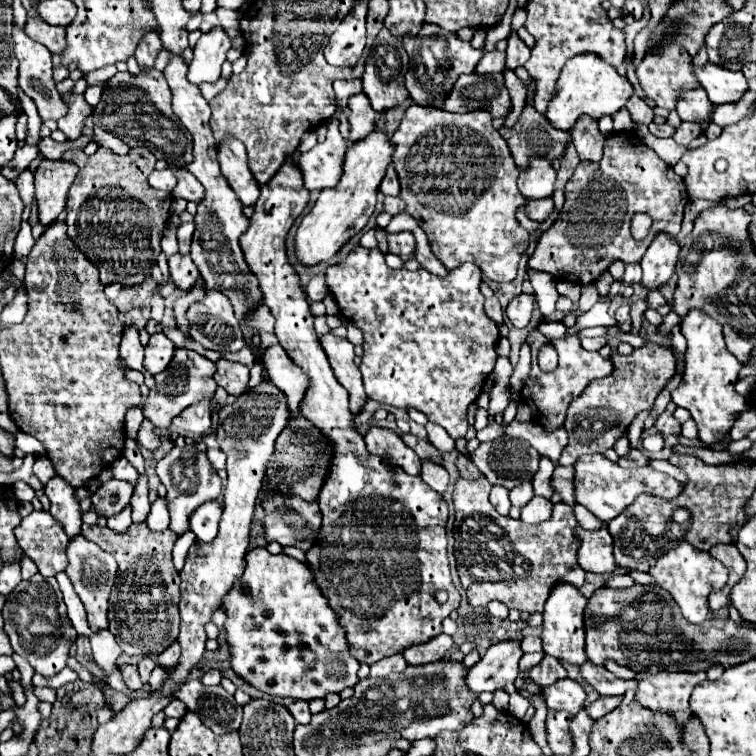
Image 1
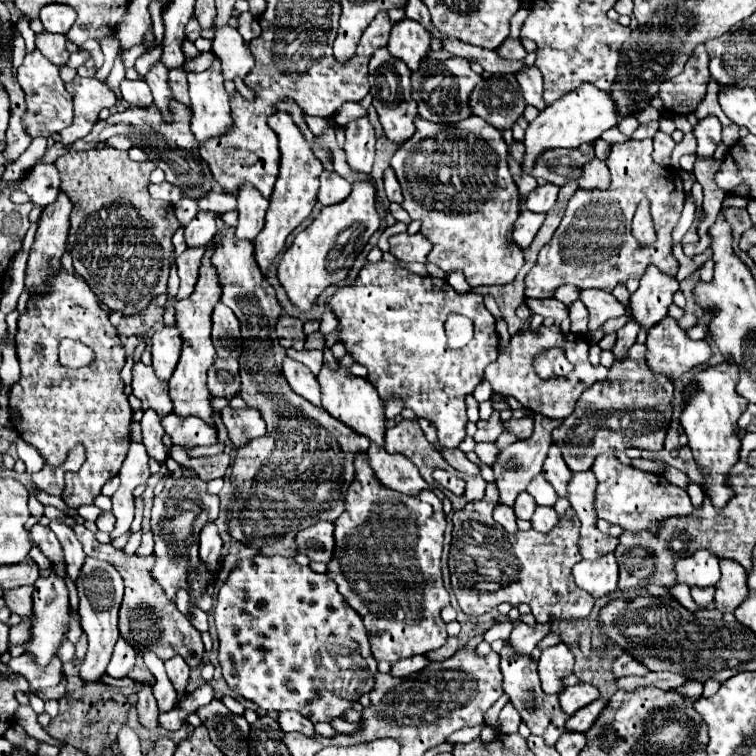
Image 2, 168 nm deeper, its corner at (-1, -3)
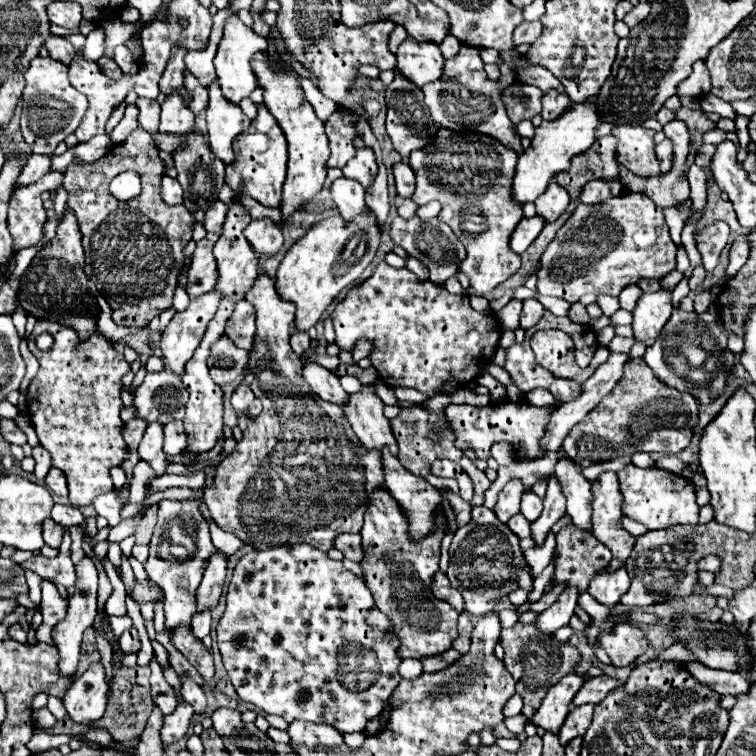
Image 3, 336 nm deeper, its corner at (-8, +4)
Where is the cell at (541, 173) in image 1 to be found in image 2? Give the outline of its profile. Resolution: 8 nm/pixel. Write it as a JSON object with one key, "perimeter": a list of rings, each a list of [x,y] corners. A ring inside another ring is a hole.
{"perimeter":[[[541,185],[537,189],[533,189],[529,195],[527,195],[527,209],[533,211],[533,213],[549,213],[557,201],[557,193],[559,193],[559,187],[557,185]]]}

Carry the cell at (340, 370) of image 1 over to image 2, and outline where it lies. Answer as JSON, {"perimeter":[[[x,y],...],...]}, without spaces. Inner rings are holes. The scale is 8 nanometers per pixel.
{"perimeter":[[[323,367],[321,373],[317,375],[317,379],[321,383],[323,409],[329,411],[335,419],[345,423],[347,427],[351,427],[355,433],[365,435],[367,439],[371,439],[375,445],[383,445],[383,437],[385,437],[385,409],[381,405],[381,399],[377,395],[377,391],[373,389],[373,385],[369,385],[367,379],[353,377],[349,373],[349,369],[345,369],[345,367],[339,367],[337,371],[331,371],[331,369]]]}

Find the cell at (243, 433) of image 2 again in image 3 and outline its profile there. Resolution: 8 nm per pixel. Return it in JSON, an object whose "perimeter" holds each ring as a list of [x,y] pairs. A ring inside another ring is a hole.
{"perimeter":[[[242,382],[242,384],[234,390],[234,394],[232,394],[232,406],[234,406],[234,410],[236,410],[236,414],[238,414],[240,418],[252,420],[252,416],[248,414],[248,408],[250,408],[252,400],[254,400],[254,394],[252,394],[250,386]]]}

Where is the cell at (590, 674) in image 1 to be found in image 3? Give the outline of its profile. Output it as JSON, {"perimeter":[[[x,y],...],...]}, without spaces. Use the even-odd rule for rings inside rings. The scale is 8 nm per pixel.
{"perimeter":[[[688,662],[684,664],[686,672],[690,672],[700,684],[708,684],[714,692],[718,694],[740,694],[744,692],[750,682],[736,674],[736,672],[726,672],[726,670],[712,670],[712,668],[706,668],[704,664],[700,662]]]}

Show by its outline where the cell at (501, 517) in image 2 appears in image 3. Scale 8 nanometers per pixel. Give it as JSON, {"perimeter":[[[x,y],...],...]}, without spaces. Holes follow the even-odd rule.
{"perimeter":[[[514,514],[508,520],[508,526],[514,530],[514,534],[518,534],[520,538],[526,538],[530,534],[530,522],[522,516],[522,514]]]}

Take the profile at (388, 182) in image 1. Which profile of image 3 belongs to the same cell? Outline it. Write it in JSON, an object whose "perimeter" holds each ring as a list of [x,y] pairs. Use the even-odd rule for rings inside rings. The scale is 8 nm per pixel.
{"perimeter":[[[396,162],[392,166],[394,170],[394,178],[396,178],[396,192],[398,196],[402,198],[410,198],[412,192],[414,192],[414,174],[412,174],[412,168],[408,166],[408,162]]]}

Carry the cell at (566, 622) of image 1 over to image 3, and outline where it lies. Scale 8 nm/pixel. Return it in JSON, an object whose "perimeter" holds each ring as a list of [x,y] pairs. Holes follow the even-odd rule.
{"perimeter":[[[570,672],[568,676],[564,676],[558,684],[554,684],[546,698],[542,700],[542,706],[538,708],[538,712],[534,714],[532,722],[544,730],[550,730],[550,732],[558,732],[566,714],[570,712],[570,704],[572,704],[572,698],[576,696],[576,692],[580,690],[582,686],[582,676],[576,674],[576,672]]]}

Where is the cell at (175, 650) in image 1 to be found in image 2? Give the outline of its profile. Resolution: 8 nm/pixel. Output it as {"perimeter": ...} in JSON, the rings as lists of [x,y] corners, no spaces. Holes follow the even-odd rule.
{"perimeter":[[[173,657],[169,661],[165,661],[165,669],[167,669],[167,675],[175,687],[175,691],[179,695],[187,695],[187,683],[189,683],[189,665],[185,663],[183,657]]]}

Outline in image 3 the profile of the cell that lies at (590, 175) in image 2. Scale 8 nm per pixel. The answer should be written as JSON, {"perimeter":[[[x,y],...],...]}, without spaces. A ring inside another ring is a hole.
{"perimeter":[[[612,178],[612,180],[592,180],[588,182],[584,188],[582,188],[582,194],[580,194],[580,202],[584,204],[596,204],[596,202],[602,202],[604,198],[610,198],[610,196],[616,196],[620,194],[624,188],[622,184]]]}

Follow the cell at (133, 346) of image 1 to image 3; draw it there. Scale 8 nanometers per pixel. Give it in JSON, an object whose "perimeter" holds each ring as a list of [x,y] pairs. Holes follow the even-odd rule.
{"perimeter":[[[164,368],[160,372],[148,372],[144,382],[134,390],[134,406],[136,406],[136,416],[144,418],[146,422],[162,422],[168,424],[172,420],[182,420],[184,418],[184,406],[188,402],[188,392],[184,392],[184,386],[180,382],[178,374],[172,374],[172,370]]]}

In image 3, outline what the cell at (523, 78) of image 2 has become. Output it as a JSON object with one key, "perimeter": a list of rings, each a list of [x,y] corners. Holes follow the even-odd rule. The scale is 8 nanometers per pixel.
{"perimeter":[[[550,90],[542,96],[542,118],[556,118],[564,106],[570,106],[570,98],[566,94],[560,94],[558,90]]]}

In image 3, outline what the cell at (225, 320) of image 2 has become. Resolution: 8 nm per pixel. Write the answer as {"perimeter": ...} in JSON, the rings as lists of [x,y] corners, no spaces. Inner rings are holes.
{"perimeter":[[[240,300],[234,306],[234,312],[226,324],[226,336],[234,342],[234,346],[250,350],[252,338],[254,338],[256,326],[254,326],[254,308]]]}

